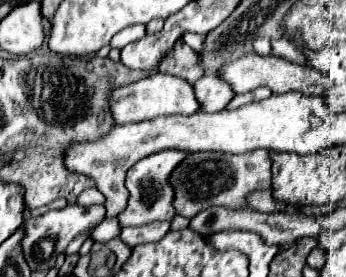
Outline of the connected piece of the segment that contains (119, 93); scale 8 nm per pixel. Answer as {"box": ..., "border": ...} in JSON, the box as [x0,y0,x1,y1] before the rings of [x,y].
{"box":[108,73,198,123],"border":[[[154,73],[152,77],[144,77],[130,85],[112,89],[108,95],[108,103],[110,103],[108,107],[110,107],[112,119],[116,123],[136,123],[136,121],[146,121],[146,119],[160,117],[160,115],[178,115],[178,113],[192,115],[198,111],[192,85],[180,77],[164,75],[164,73]]]}

